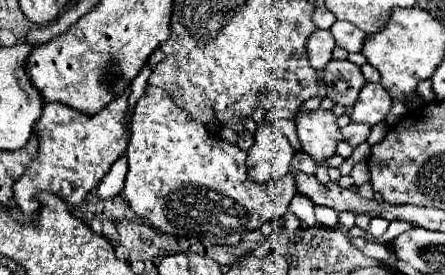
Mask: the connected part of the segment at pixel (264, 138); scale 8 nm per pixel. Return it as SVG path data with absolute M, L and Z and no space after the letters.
M265 121L255 131L255 143L249 149L247 169L251 179L257 183L267 183L289 173L291 159L295 151L287 137L273 123Z

